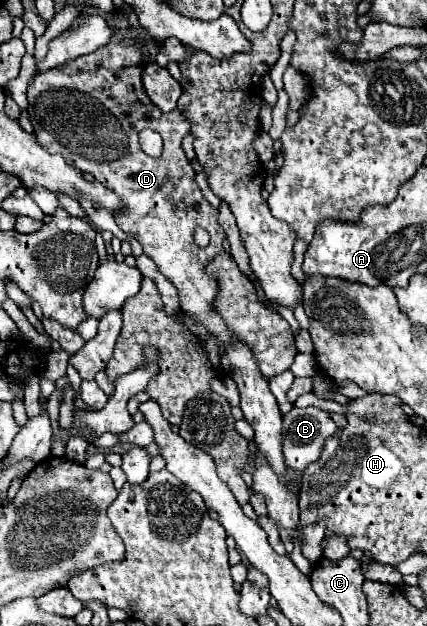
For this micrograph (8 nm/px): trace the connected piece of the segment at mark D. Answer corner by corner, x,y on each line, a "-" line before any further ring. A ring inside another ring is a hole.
114,32
106,48
36,74
28,86
28,116
36,140
46,152
64,156
70,166
92,174
96,182
110,188
120,198
122,210
114,212
116,224
142,244
144,254
152,258
158,270
176,286
180,310
222,342
220,364
238,386
240,408
256,432
254,444
262,450
274,472
282,472
286,464
280,448
282,414
278,402
270,392
268,380
262,376
252,350
228,330
224,318
214,310
218,280
214,274
206,272
206,266
222,252
226,234
218,224
218,210
202,196
194,180
194,168
182,152
180,142
190,132
188,120
178,108
168,114
160,112
144,92
144,68
126,64
144,64
140,44
132,42
130,36
120,40
118,32
-
144,128
152,128
162,136
164,150
160,158
142,152
138,134
-
196,226
202,226
210,234
210,244
206,248
200,248
194,242

